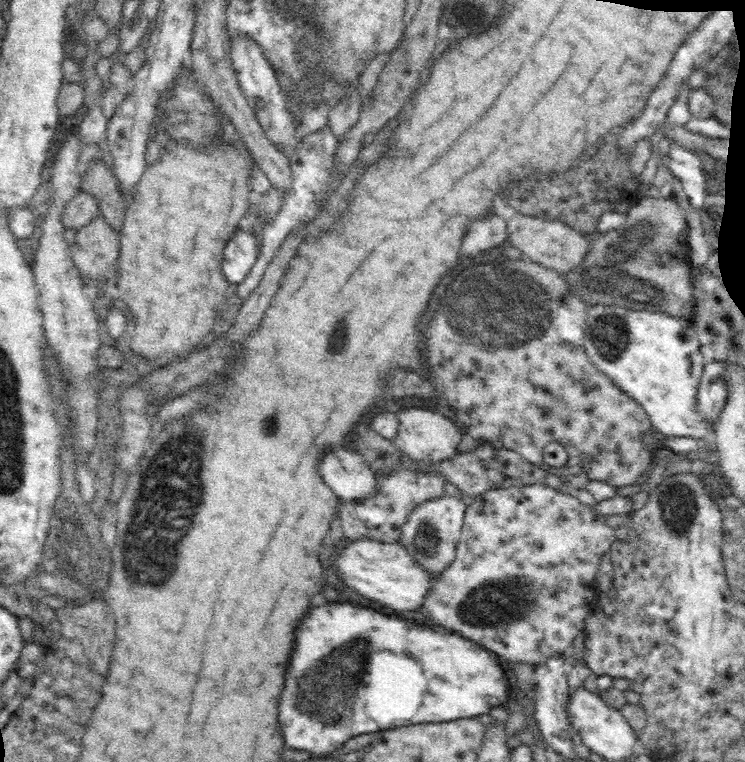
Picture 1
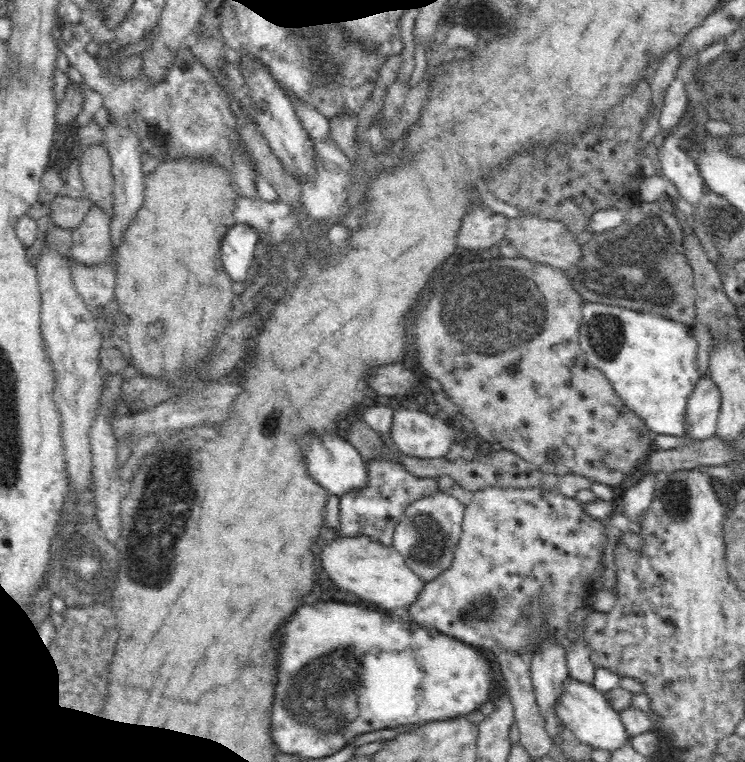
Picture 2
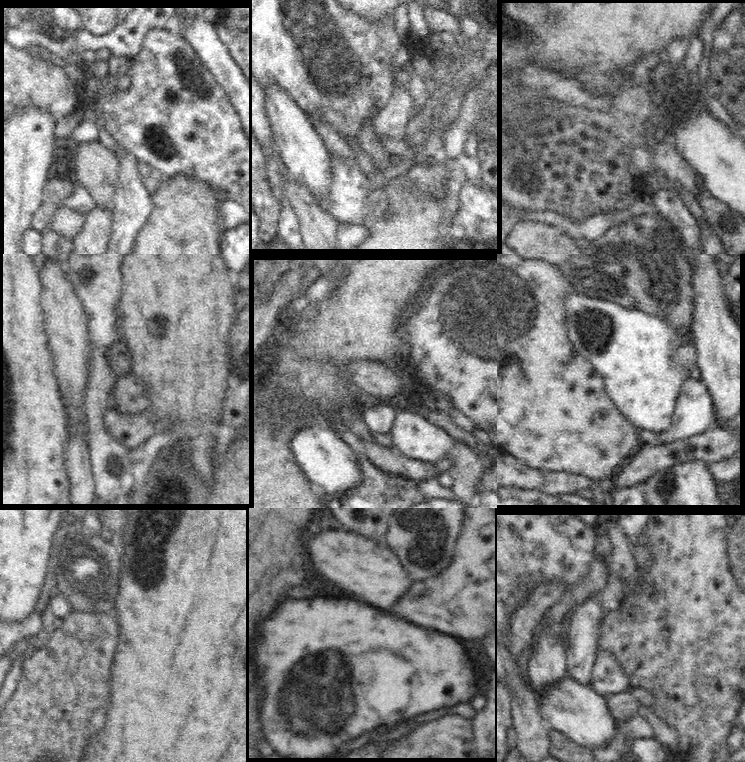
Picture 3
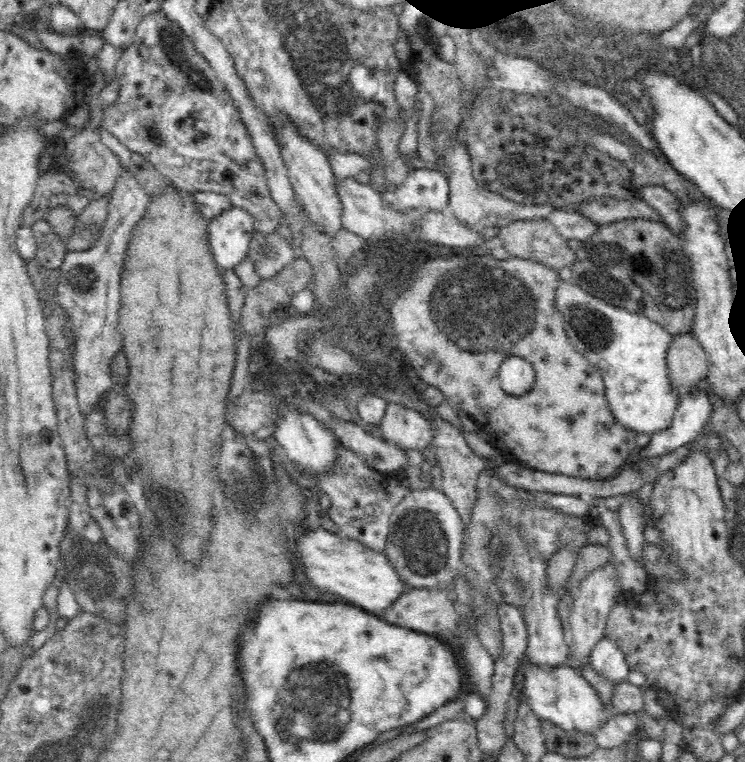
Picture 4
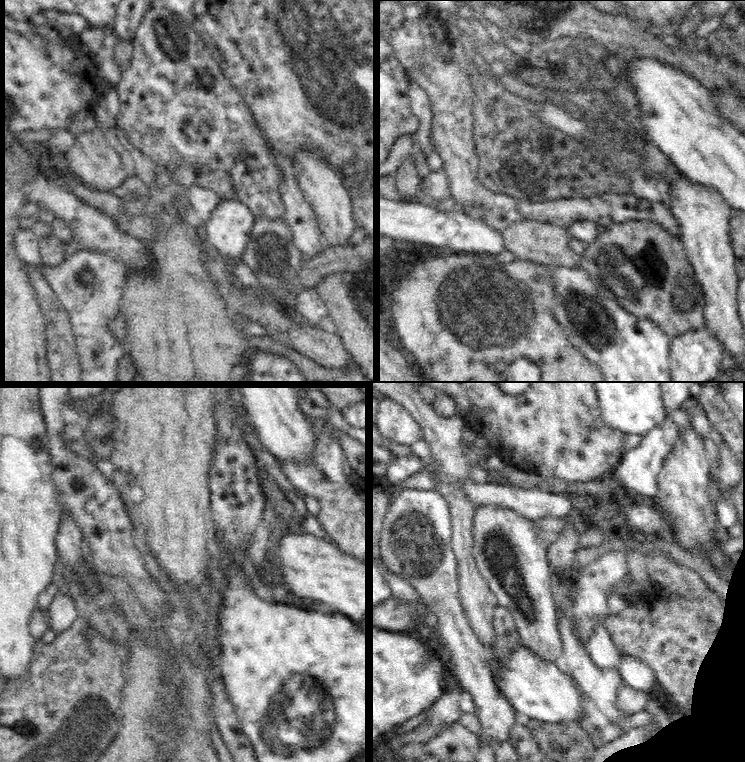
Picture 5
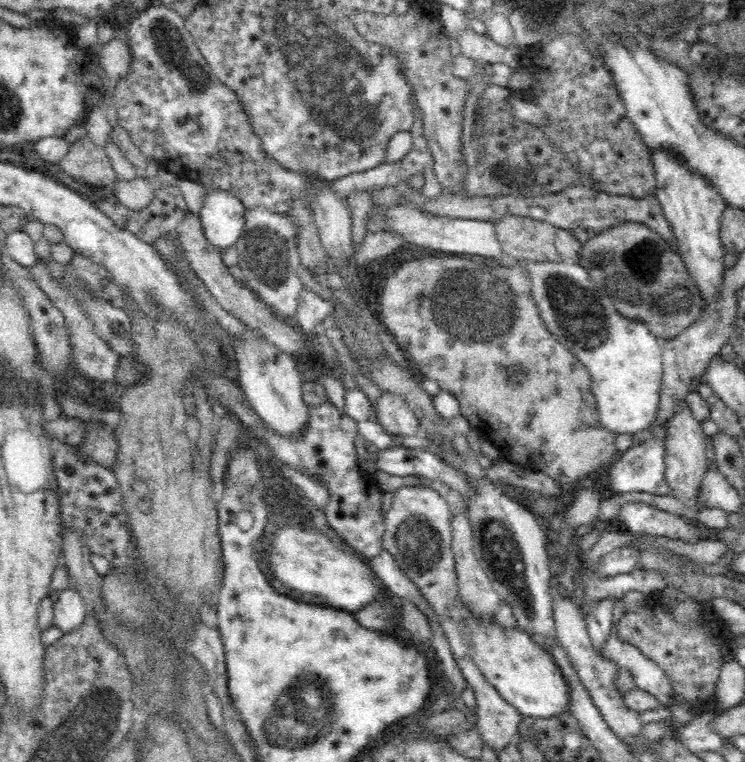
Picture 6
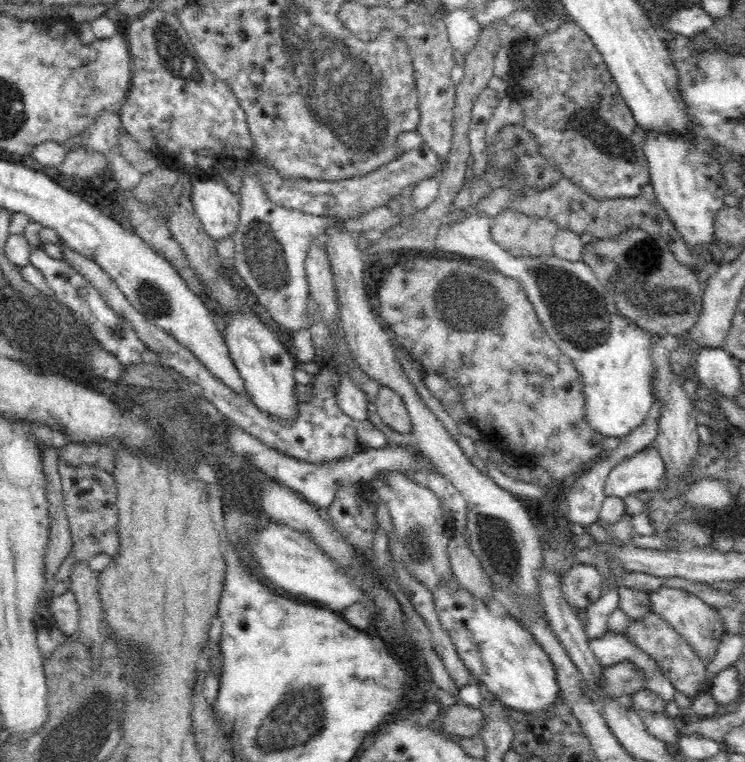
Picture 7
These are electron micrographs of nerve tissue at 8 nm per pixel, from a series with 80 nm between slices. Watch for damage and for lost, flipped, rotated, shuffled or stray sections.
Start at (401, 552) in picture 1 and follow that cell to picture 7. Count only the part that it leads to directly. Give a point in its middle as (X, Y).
(288, 558)

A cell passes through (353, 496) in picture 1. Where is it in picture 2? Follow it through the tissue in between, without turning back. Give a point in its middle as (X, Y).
(333, 461)

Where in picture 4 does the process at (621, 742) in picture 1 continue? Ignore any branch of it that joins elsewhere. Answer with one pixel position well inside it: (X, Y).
(559, 694)

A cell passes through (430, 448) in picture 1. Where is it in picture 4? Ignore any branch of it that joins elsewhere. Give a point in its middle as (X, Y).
(402, 426)

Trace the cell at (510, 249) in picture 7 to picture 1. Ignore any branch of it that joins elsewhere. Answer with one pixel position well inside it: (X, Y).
(557, 246)

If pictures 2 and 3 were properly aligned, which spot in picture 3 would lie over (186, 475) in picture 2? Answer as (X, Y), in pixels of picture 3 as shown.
(188, 470)

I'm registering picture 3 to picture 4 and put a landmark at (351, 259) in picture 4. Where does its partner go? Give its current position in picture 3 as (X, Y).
(357, 265)

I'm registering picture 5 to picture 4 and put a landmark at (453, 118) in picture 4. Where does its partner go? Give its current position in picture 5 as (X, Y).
(460, 118)

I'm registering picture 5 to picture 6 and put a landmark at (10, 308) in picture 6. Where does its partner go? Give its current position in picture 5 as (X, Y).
(14, 308)

